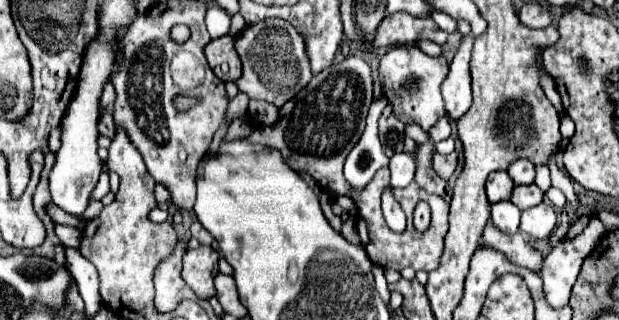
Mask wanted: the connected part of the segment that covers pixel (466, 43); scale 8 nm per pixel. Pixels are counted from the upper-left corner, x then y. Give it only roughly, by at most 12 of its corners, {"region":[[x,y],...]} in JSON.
{"region":[[465,35],[441,87],[445,109],[459,119],[471,107],[469,61]]}

